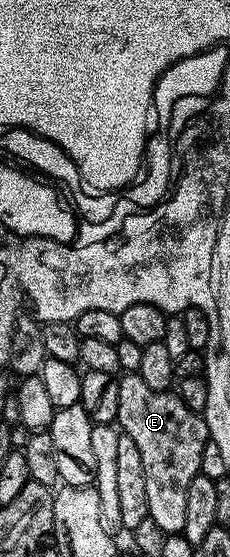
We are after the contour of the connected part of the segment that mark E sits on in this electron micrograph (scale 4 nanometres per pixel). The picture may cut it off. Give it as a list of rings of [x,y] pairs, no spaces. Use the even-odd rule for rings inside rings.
[[[138,374],[124,375],[119,380],[119,393],[121,402],[117,424],[122,435],[133,438],[133,442],[137,442],[137,450],[141,450],[141,466],[145,466],[145,502],[149,502],[147,515],[150,523],[155,523],[163,534],[182,533],[191,515],[189,485],[193,483],[194,476],[200,475],[202,451],[209,441],[207,423],[174,391],[153,390]]]

